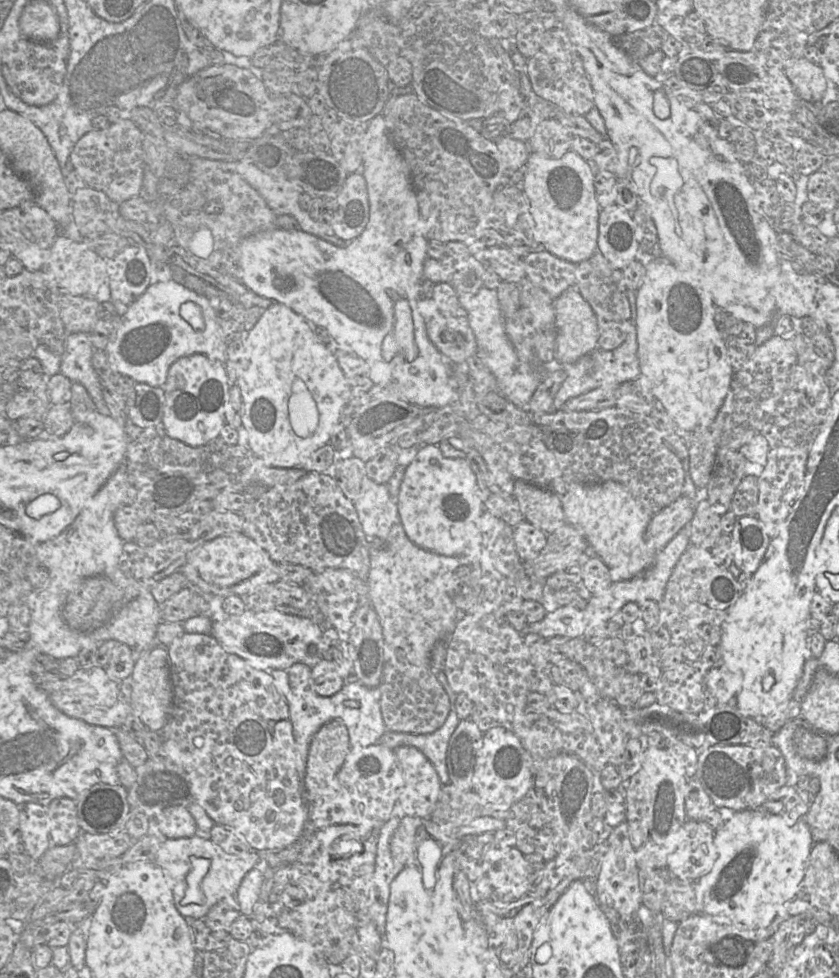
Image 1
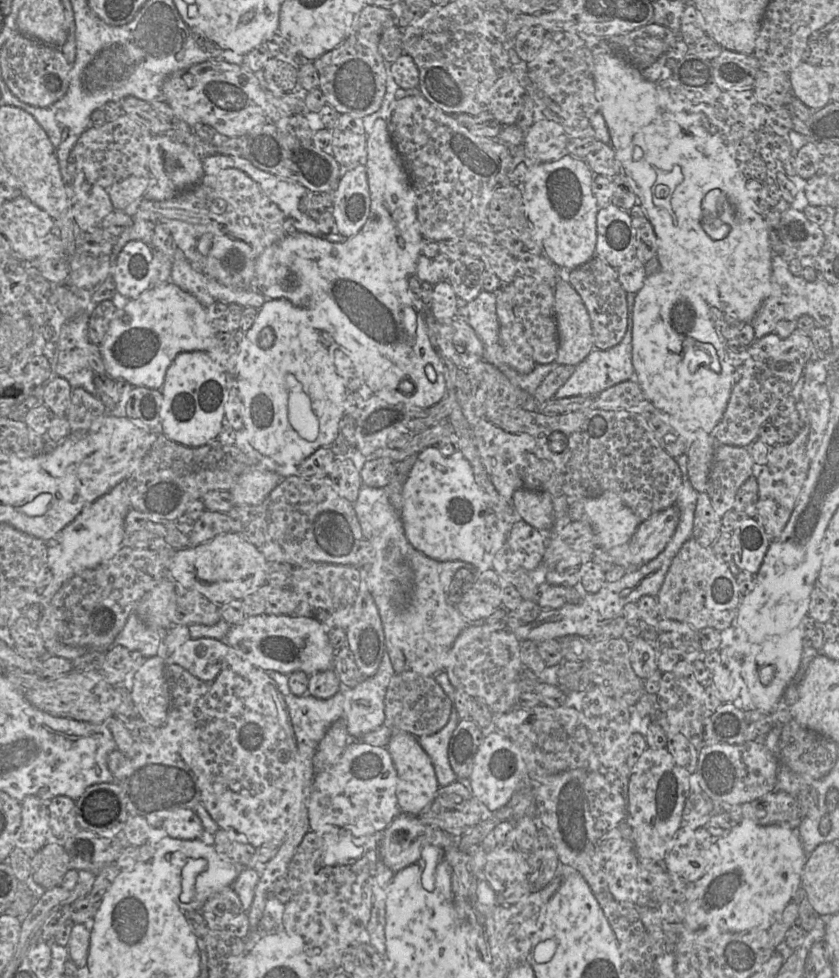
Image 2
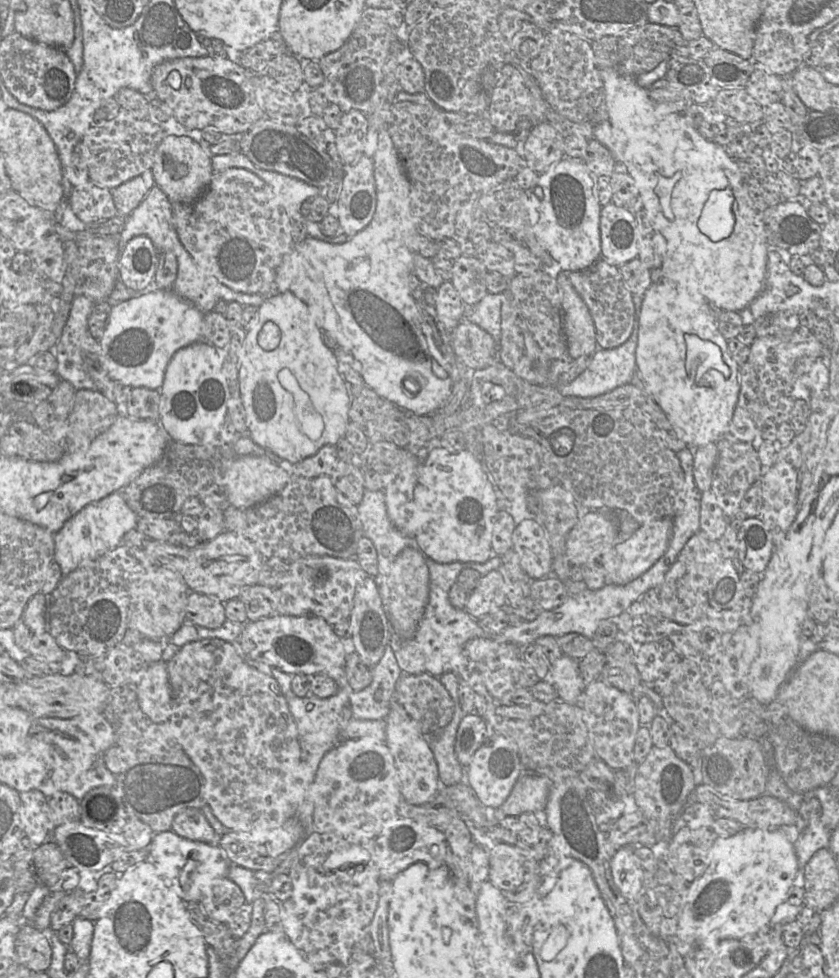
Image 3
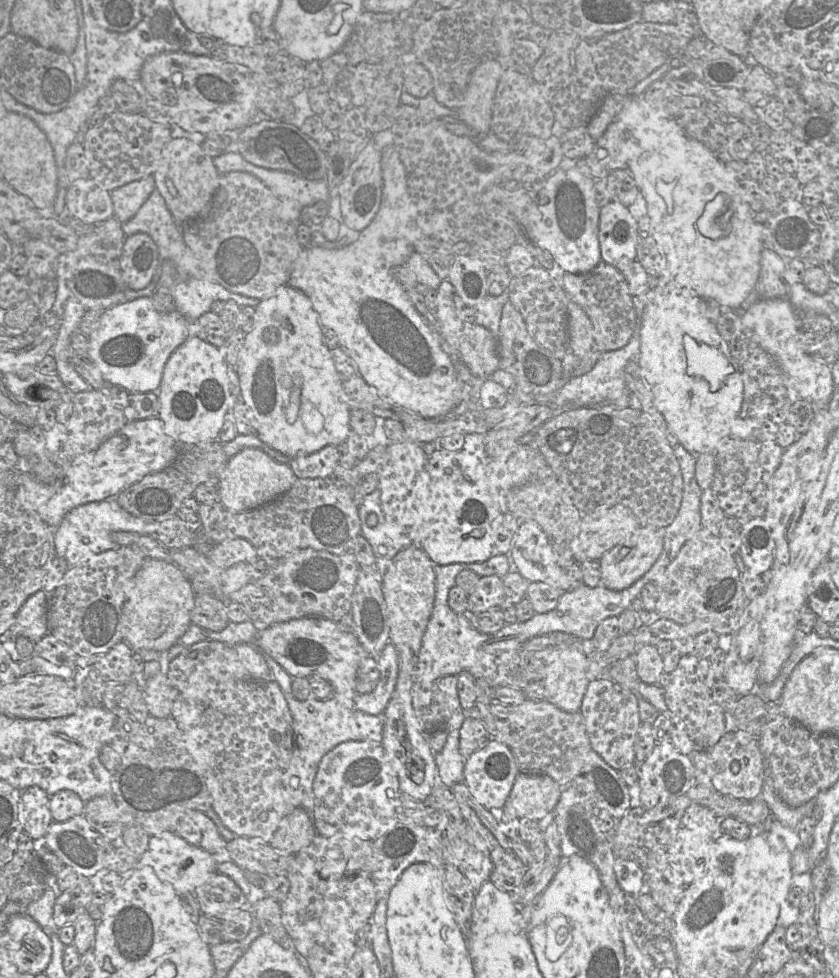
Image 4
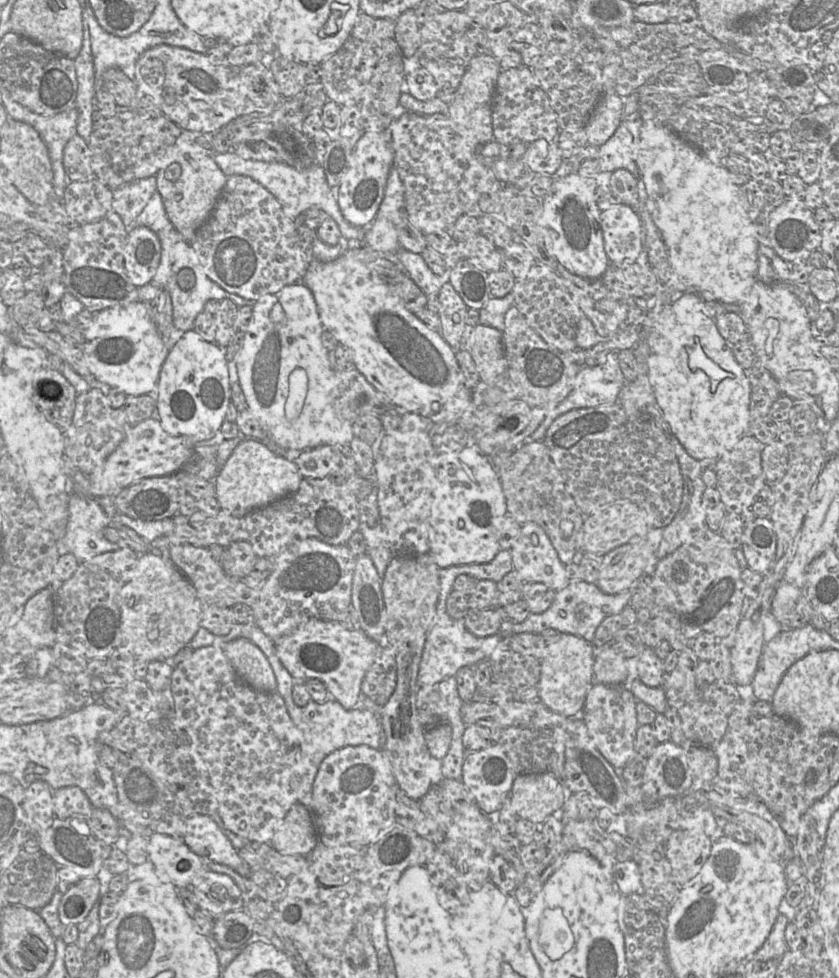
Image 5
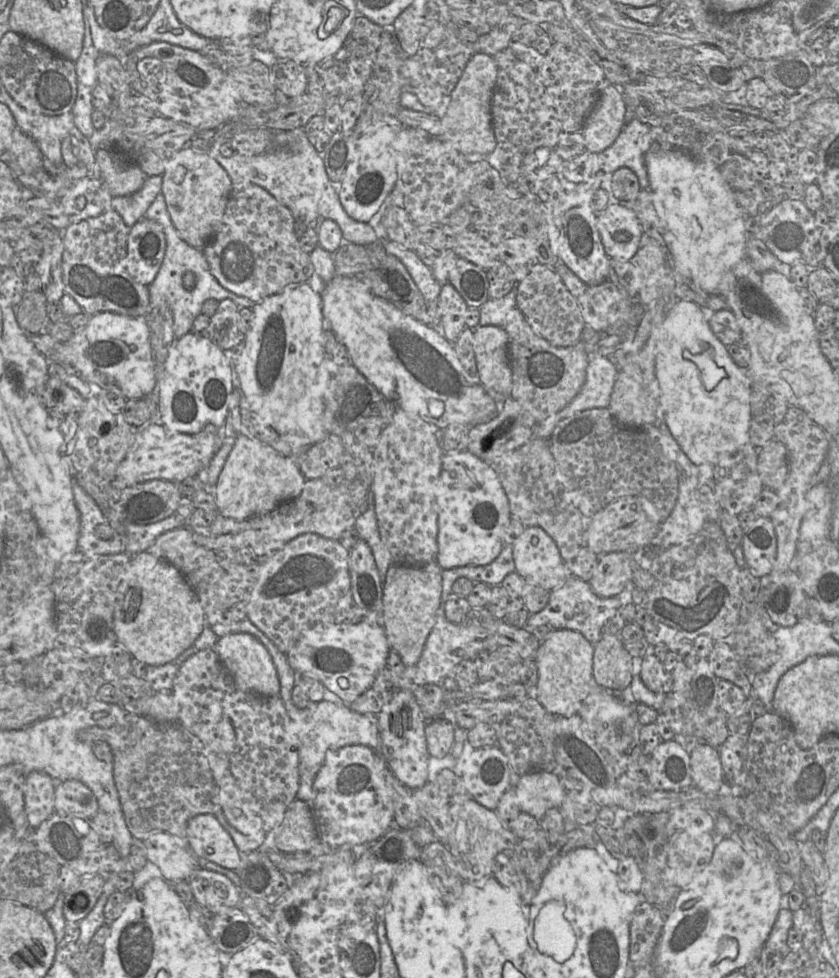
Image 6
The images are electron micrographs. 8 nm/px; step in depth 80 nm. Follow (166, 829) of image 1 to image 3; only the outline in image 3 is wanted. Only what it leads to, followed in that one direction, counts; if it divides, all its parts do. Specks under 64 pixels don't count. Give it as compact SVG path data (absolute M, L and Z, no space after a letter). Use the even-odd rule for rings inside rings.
M188 808L177 814L171 831L181 838L207 844L216 844L219 838L202 811L196 808Z

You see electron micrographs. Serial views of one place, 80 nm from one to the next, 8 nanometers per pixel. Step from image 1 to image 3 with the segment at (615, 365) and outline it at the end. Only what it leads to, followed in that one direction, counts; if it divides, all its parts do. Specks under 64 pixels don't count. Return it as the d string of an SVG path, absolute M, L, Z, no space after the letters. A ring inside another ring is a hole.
M634 316L633 332L622 345L611 349L597 349L591 356L587 368L572 382L559 387L563 396L582 398L596 397L631 383L636 371L636 347L638 342L638 316Z

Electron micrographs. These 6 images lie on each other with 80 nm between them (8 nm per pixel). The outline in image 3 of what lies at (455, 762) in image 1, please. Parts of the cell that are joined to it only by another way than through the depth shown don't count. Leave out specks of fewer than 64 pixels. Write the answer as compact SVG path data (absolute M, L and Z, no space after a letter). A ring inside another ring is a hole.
M470 713L462 718L456 734L455 754L464 768L489 736L490 727L478 714Z

